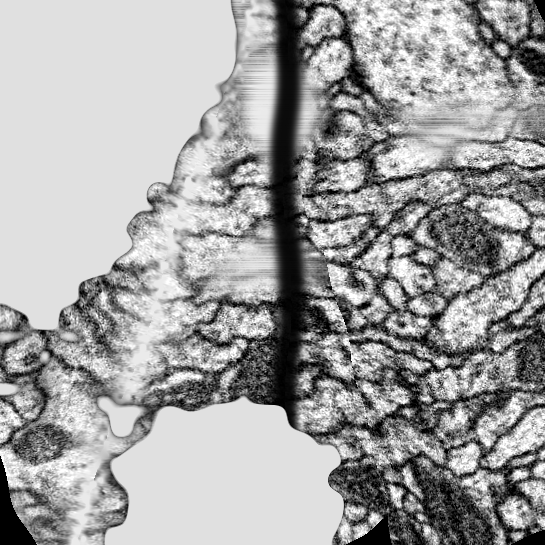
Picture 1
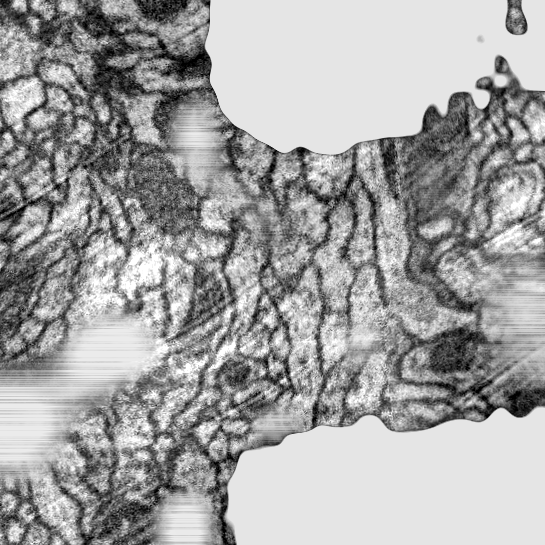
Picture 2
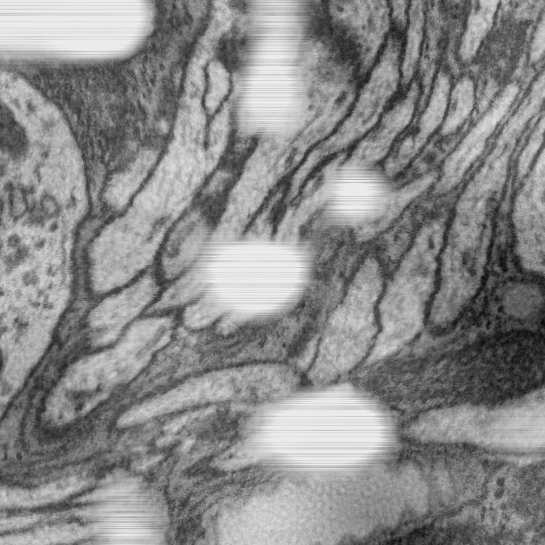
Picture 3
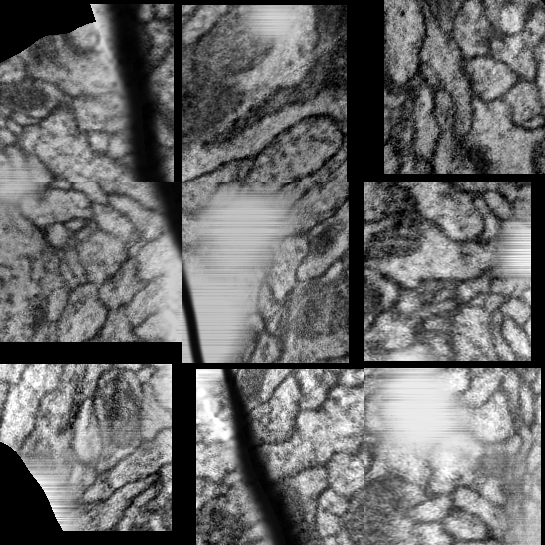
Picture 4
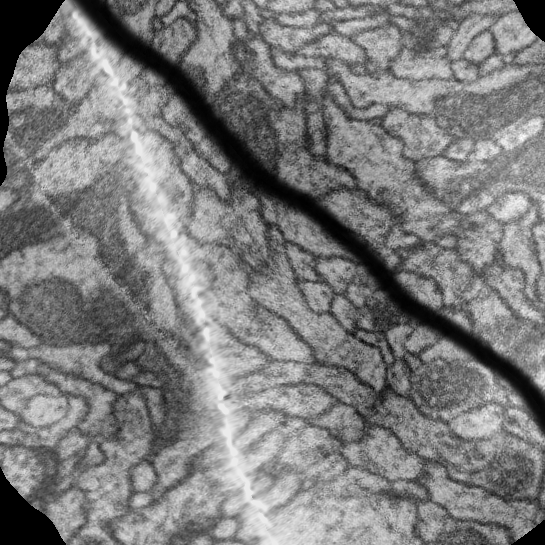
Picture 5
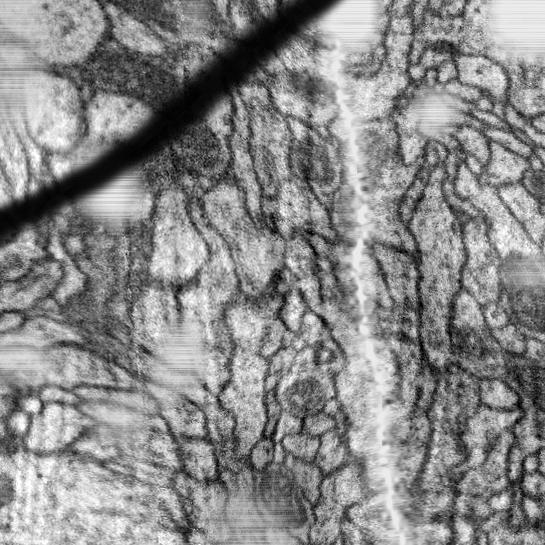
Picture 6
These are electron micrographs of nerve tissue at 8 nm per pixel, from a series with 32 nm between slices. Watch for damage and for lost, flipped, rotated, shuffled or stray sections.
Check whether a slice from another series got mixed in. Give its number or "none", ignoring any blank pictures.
3

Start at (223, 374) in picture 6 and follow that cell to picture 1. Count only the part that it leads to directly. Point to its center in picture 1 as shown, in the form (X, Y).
(256, 204)

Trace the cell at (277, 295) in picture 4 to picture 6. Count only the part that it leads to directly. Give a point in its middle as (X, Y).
(300, 210)

